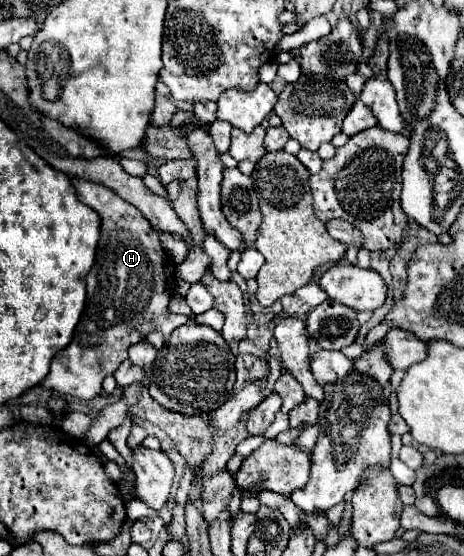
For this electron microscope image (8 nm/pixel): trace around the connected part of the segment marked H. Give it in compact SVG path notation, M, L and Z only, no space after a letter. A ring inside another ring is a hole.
M71 178L71 184L75 186L75 192L83 204L93 208L101 218L101 236L97 244L97 256L95 264L87 274L87 306L81 316L81 322L75 328L71 344L55 354L51 360L51 370L47 378L41 382L43 390L53 390L59 394L69 394L81 400L91 400L97 394L101 394L101 382L105 376L111 376L121 362L129 358L127 350L129 346L145 340L145 336L153 330L161 332L163 336L169 336L177 326L185 324L189 318L171 314L167 310L167 304L171 296L175 294L175 266L171 264L171 258L165 250L161 250L159 232L151 228L151 224L143 218L143 214L123 198L119 198L115 192L109 192L105 186L99 186L95 182L89 182L85 178Z

